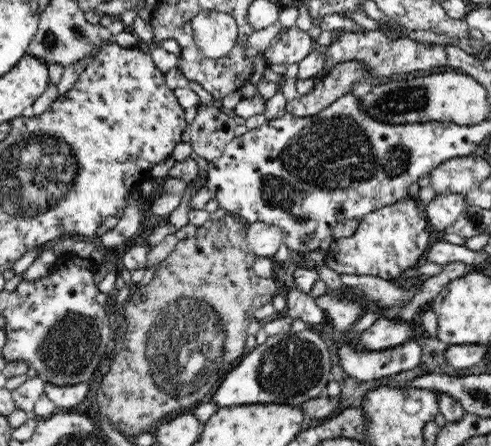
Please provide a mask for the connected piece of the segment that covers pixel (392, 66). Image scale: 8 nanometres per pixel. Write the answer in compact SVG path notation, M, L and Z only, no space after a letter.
M342 31L338 34L335 41L324 48L325 68L318 78L326 76L329 70L335 68L335 64L345 62L345 60L358 60L368 66L370 72L375 72L377 77L391 77L399 74L409 74L419 72L419 70L431 70L431 68L447 68L448 54L446 45L416 41L409 37L398 37L388 35L382 31Z

